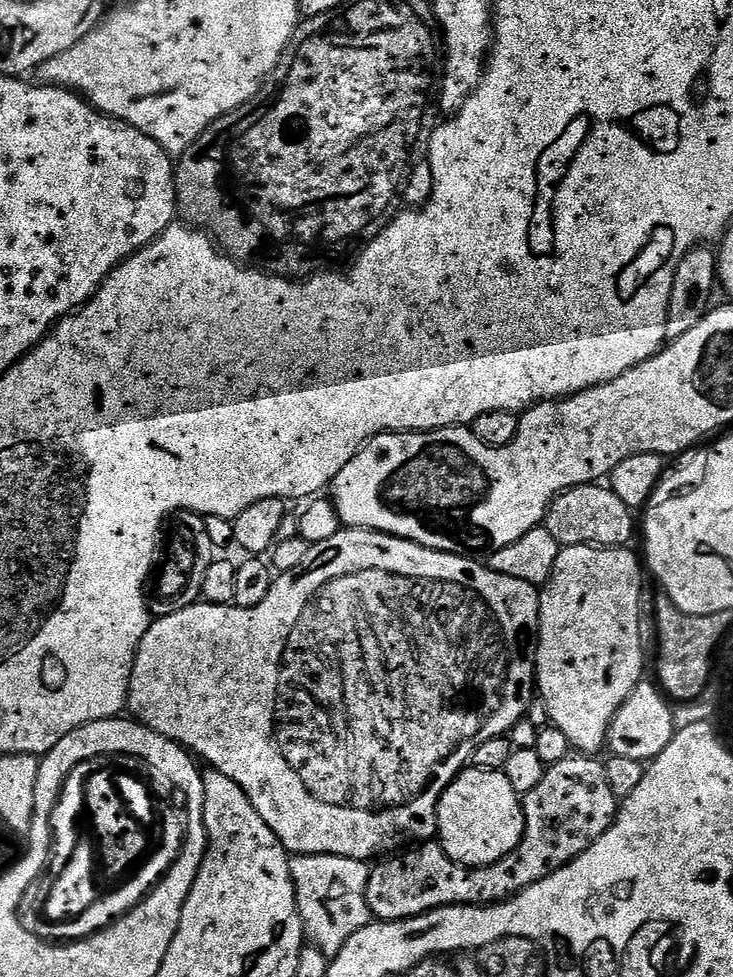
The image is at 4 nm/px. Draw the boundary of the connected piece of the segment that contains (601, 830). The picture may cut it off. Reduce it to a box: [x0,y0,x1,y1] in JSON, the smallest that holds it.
[366,754,618,922]

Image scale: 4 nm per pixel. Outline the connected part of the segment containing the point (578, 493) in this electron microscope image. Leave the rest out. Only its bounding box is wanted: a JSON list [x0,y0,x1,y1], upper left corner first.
[546,482,634,548]

